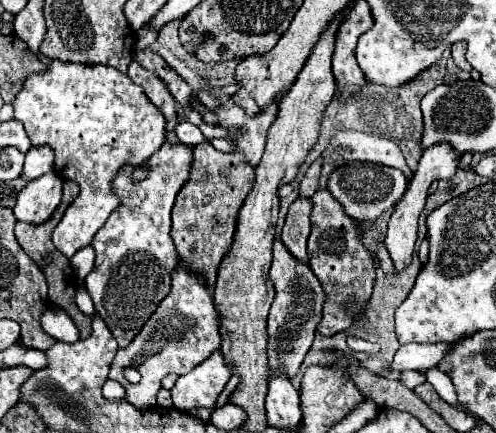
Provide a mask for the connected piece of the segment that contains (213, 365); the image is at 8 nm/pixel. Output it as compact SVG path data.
M215 351L209 359L199 363L193 371L179 377L171 389L173 405L179 411L191 411L197 407L213 407L219 393L225 389L231 377L231 365L225 355Z

